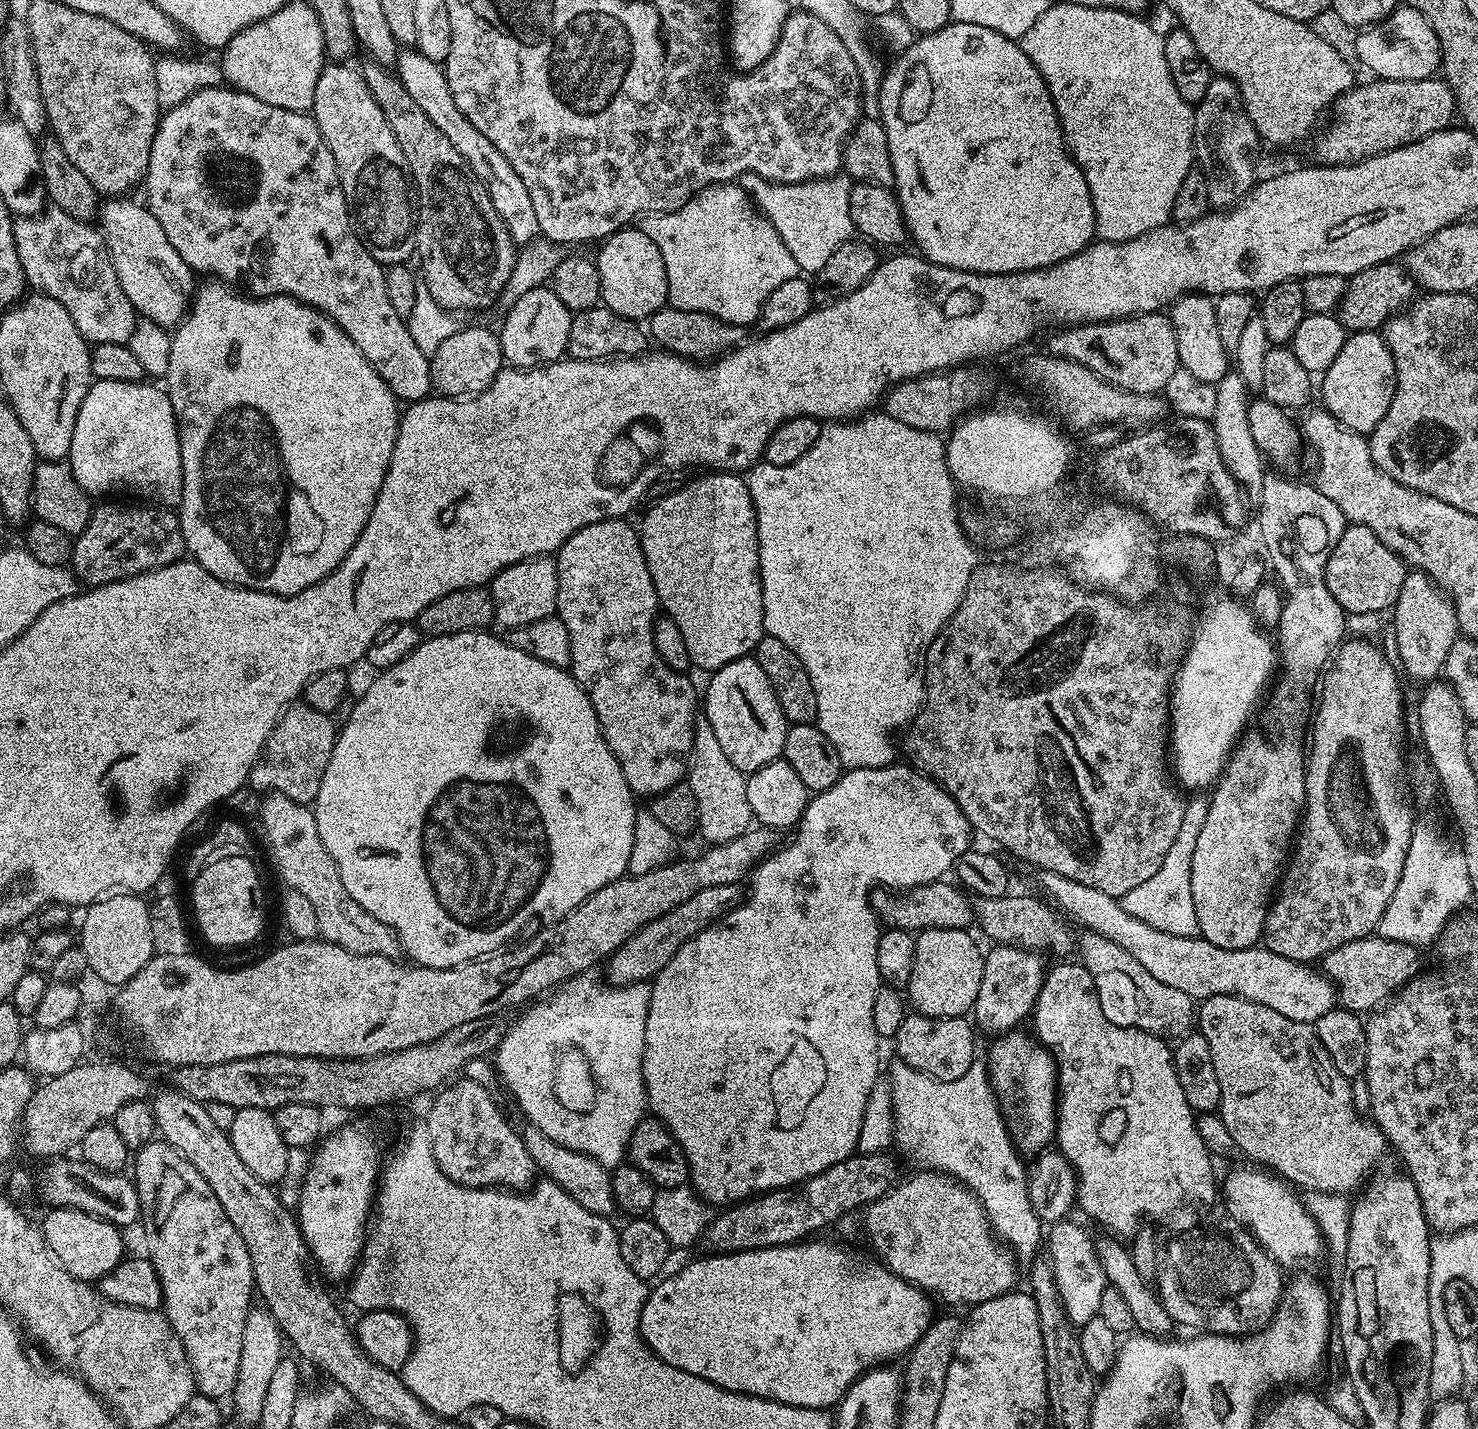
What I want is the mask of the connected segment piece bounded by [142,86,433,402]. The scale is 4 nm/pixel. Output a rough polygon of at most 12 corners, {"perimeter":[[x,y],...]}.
{"perimeter":[[308,112],[161,115],[142,188],[193,273],[293,296],[397,401],[429,357]]}

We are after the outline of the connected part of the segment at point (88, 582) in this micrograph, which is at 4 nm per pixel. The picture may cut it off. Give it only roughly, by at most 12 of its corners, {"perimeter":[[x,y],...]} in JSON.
{"perimeter":[[97,503],[70,567],[97,588],[185,555],[171,507]]}

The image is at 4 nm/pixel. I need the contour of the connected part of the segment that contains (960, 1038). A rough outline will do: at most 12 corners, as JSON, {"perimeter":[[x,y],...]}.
{"perimeter":[[908,1014],[897,1057],[953,1080],[977,1059],[973,1021]]}

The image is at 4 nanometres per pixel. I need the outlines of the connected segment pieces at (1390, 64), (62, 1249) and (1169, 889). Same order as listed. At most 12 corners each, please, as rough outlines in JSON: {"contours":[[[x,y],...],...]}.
{"contours":[[[1398,6],[1356,40],[1381,80],[1427,80],[1440,43],[1418,10]],[[73,1208],[45,1213],[46,1246],[75,1280],[125,1259],[115,1224]],[[1208,800],[1184,805],[1182,827],[1154,878],[1122,897],[1127,912],[1195,936],[1190,870]]]}

